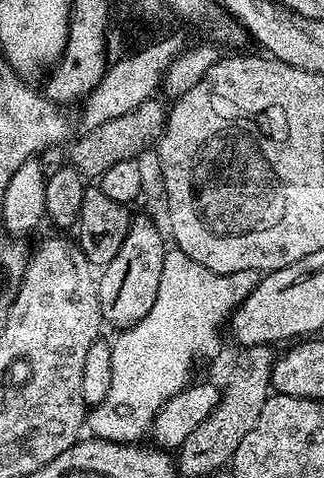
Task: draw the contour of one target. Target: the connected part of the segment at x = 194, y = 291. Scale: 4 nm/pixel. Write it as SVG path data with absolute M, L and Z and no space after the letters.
M174 247L168 248L163 255L163 266L161 267L161 287L157 287L157 300L153 302L153 307L149 310L149 315L145 315L145 319L141 319L136 325L124 328L119 338L114 338L111 350L113 351L113 384L109 387L109 395L105 395L105 399L101 399L101 403L97 403L88 412L85 418L85 425L88 430L92 429L92 434L99 435L102 429L115 429L118 425L139 425L143 421L143 413L150 414L152 411L158 410L163 404L165 395L172 393L180 393L182 389L186 389L192 380L191 368L195 365L198 357L203 357L210 351L211 345L215 345L219 341L219 328L224 328L225 322L234 313L235 309L249 295L249 291L253 291L253 287L257 287L261 273L260 270L253 271L237 271L236 273L218 273L217 271L209 271L209 267L201 267L201 263L197 263L193 259L189 259L189 255L185 255L181 250Z

